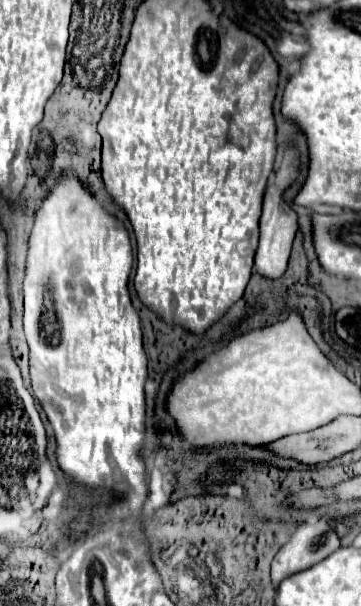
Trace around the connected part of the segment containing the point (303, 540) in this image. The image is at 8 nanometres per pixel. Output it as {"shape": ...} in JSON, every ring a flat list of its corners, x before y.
{"shape":[[319,519,317,523,301,523,289,543,285,543,271,563,271,583,277,589,279,583,299,571,317,565,339,547,339,537]]}

